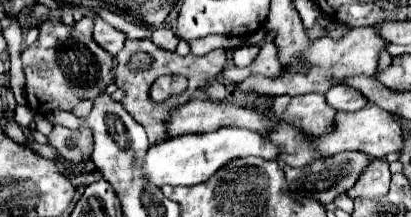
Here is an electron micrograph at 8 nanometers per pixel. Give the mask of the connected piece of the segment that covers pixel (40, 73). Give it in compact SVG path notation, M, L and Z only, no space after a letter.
M48 18L38 28L38 40L22 52L26 100L36 114L48 114L50 110L72 112L80 100L100 96L106 86L114 82L116 60L94 42L92 18L82 18L74 26L66 26L60 20Z

